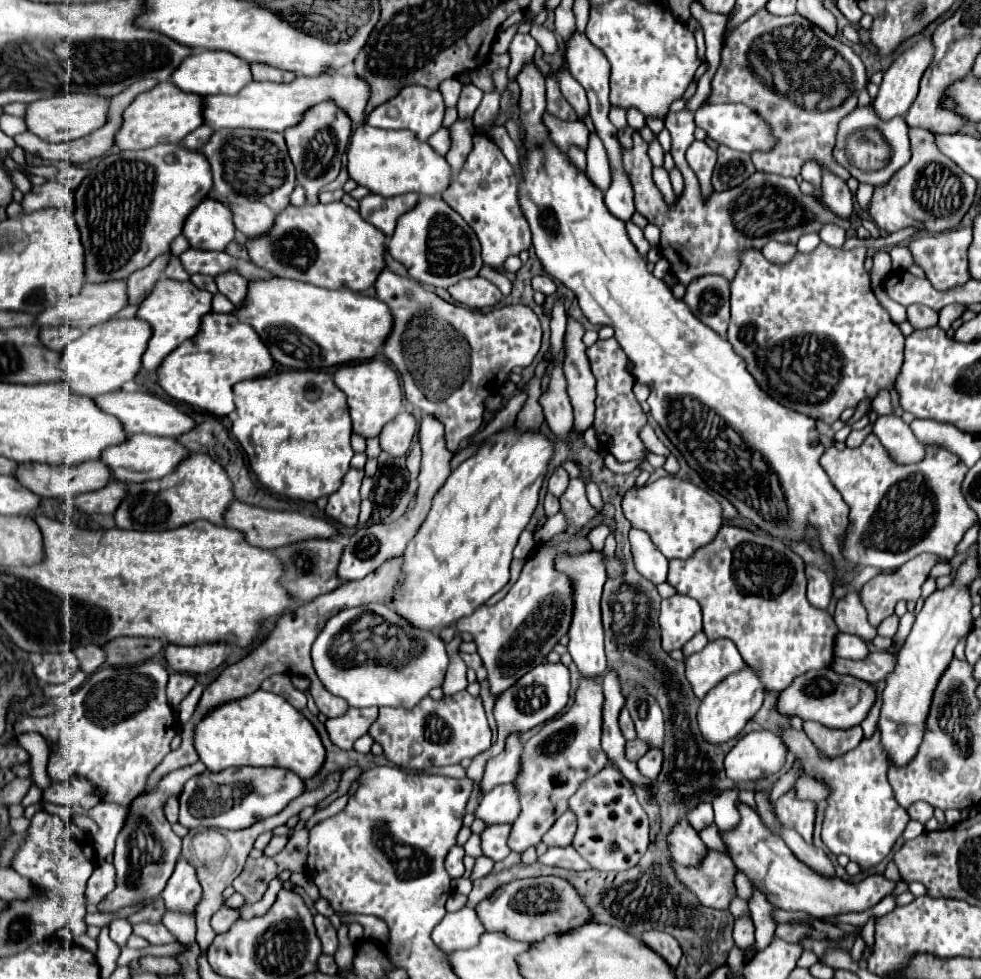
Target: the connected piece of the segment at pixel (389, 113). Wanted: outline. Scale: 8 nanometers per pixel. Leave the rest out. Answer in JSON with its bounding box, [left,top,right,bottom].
[366,86,444,142]

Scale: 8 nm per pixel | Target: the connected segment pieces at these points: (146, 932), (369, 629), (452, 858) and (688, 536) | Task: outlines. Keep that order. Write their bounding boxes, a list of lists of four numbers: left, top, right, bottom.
[[134,924,178,944],[312,602,450,708],[446,846,464,878],[622,476,722,558]]

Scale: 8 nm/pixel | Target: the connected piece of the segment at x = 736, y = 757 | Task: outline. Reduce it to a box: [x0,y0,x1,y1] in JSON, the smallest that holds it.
[724,730,786,782]

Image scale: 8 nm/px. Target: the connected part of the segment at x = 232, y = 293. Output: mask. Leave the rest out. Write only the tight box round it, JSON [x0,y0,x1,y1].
[216,270,248,306]

